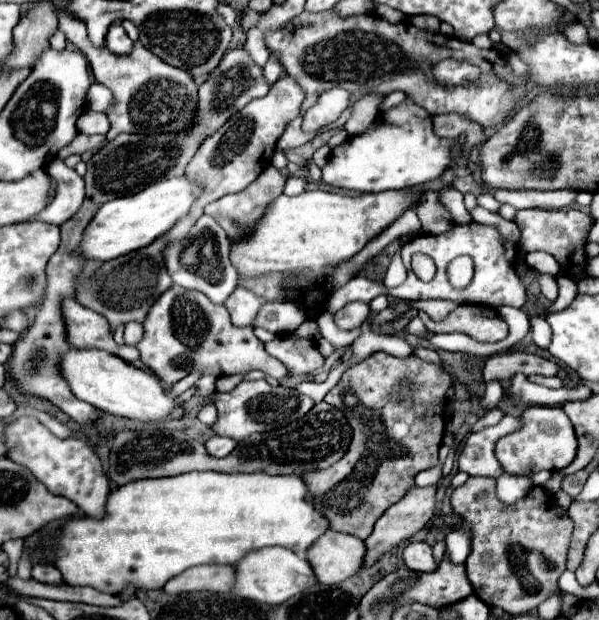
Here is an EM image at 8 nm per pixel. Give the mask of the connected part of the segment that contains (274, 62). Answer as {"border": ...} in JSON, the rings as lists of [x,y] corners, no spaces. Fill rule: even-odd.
{"border":[[[271,55],[269,61],[267,61],[267,65],[265,65],[265,77],[273,85],[279,75],[283,75],[283,65],[281,65],[281,61],[279,61],[277,55]]]}

